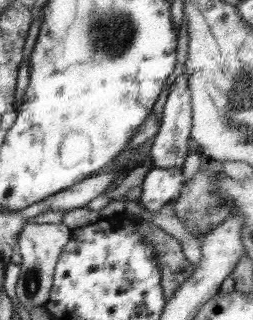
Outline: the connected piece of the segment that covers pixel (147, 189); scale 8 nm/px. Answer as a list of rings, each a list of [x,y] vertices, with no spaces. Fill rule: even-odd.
[[[183,167],[163,169],[151,168],[141,183],[143,191],[140,202],[150,211],[156,212],[161,206],[178,199],[183,185]]]

